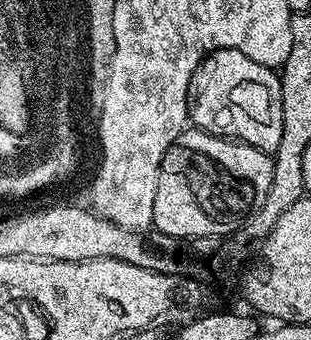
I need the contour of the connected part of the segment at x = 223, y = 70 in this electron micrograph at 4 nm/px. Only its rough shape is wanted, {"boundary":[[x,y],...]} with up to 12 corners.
{"boundary":[[217,50],[186,93],[197,129],[273,155],[282,80]]}

